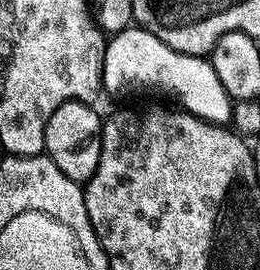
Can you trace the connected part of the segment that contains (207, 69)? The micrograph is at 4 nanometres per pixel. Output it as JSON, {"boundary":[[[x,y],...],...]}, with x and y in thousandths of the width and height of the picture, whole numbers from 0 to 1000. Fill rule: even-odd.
{"boundary":[[[500,93],[485,115],[431,133],[404,163],[396,226],[396,322],[408,341],[450,352],[462,337],[527,337],[562,322],[573,337],[623,337],[635,352],[681,352],[700,400],[731,426],[792,441],[800,456],[865,463],[892,444],[900,370],[885,367],[858,300],[827,285],[815,230],[788,226],[773,248],[773,337],[696,337],[696,244],[719,233],[719,211],[658,167],[612,152],[573,115],[523,93]]]}

